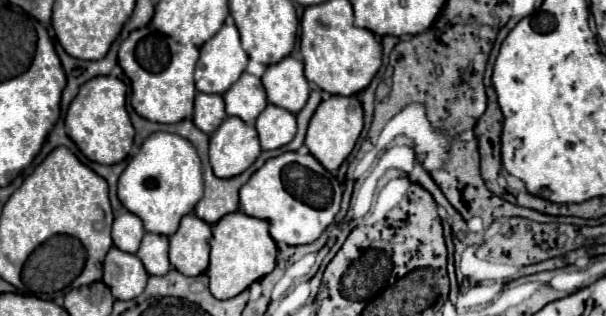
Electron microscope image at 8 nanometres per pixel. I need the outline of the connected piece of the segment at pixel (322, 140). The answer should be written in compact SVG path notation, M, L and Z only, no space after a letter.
M332 95L318 105L314 117L310 119L310 127L308 127L304 144L328 171L334 173L344 163L344 159L352 153L362 127L364 127L364 111L362 111L360 101L356 97Z

